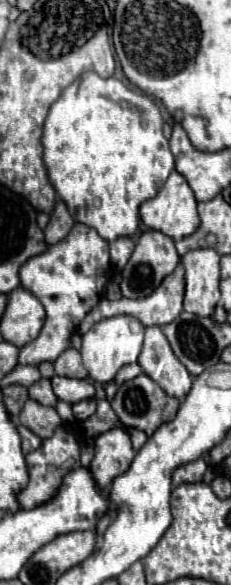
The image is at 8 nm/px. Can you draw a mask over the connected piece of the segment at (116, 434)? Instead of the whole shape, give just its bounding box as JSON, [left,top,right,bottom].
[89,427,135,489]

